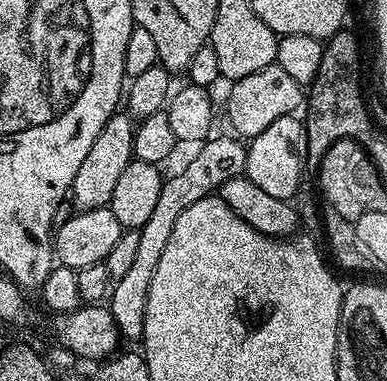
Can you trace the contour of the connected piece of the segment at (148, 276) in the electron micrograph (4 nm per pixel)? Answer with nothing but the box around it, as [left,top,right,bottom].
[108,134,247,340]

